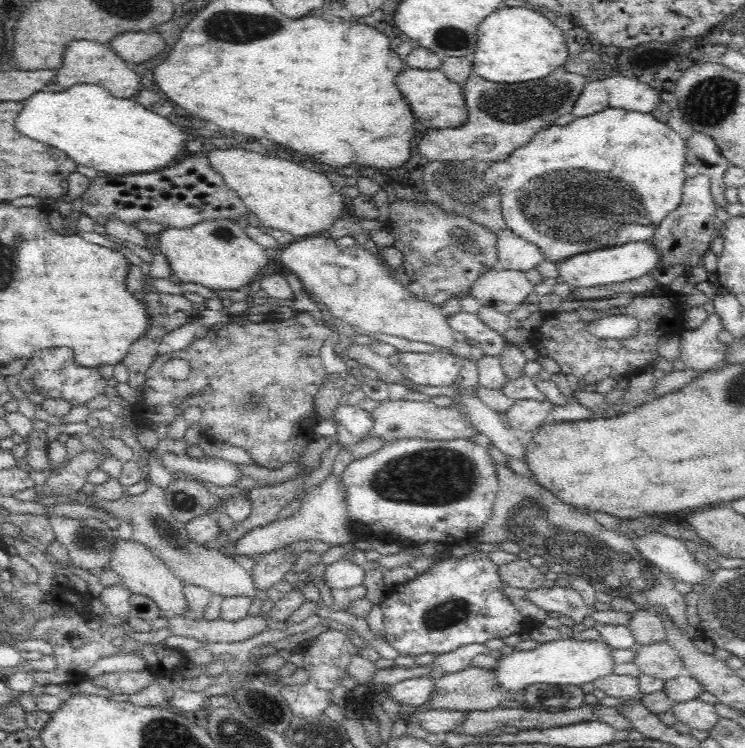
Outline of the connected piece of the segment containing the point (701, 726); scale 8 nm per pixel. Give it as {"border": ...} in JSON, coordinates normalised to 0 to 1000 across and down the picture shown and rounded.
{"border":[[[941,934],[918,940],[905,940],[902,953],[910,961],[909,965],[923,968],[930,976],[948,979],[962,968],[965,957],[958,943],[944,939]]]}

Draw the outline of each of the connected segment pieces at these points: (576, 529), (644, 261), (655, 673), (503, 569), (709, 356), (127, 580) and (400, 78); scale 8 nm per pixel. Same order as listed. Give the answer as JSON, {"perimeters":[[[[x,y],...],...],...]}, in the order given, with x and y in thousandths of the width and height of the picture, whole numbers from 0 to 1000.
{"perimeters":[[[[666,620],[668,630],[670,654],[667,667],[663,672],[662,686],[655,698],[644,707],[646,713],[636,718],[639,725],[674,725],[674,722],[690,722],[699,730],[699,735],[707,735],[711,743],[722,742],[732,746],[733,753],[749,753],[756,757],[757,765],[766,765],[784,775],[788,775],[803,791],[813,791],[823,798],[847,799],[854,807],[878,807],[883,816],[893,818],[902,832],[918,842],[923,828],[919,795],[905,785],[906,777],[891,767],[872,750],[864,749],[862,742],[851,734],[848,722],[843,721],[820,706],[809,705],[797,694],[796,689],[780,686],[779,682],[768,679],[764,674],[746,666],[741,658],[732,654],[725,646],[707,642],[703,636],[693,635],[686,627]]],[[[843,324],[836,328],[807,333],[789,338],[780,338],[761,348],[744,352],[752,372],[770,385],[789,385],[793,382],[811,382],[838,377],[850,372],[867,368],[881,357],[886,342],[877,334],[877,329],[867,324]]],[[[895,857],[879,858],[870,864],[854,861],[851,865],[855,869],[851,886],[862,901],[894,912],[921,900],[914,877]]],[[[693,747],[670,757],[670,769],[681,783],[719,789],[730,781],[730,765],[717,757],[710,749]]],[[[961,418],[950,420],[949,428],[933,441],[922,441],[913,447],[913,479],[919,489],[932,495],[956,496],[968,488],[976,460],[964,456],[964,445],[972,441],[966,424]]],[[[156,719],[153,733],[148,735],[148,746],[144,758],[161,769],[165,783],[174,791],[192,794],[204,801],[213,810],[213,814],[228,822],[244,821],[244,816],[252,813],[252,803],[244,793],[248,779],[246,779],[231,763],[215,749],[211,747],[196,730],[188,723]]],[[[548,91],[532,102],[532,115],[542,126],[545,138],[556,150],[556,163],[568,166],[573,172],[612,171],[628,160],[628,148],[623,140],[620,115],[604,110],[588,92]]]]}

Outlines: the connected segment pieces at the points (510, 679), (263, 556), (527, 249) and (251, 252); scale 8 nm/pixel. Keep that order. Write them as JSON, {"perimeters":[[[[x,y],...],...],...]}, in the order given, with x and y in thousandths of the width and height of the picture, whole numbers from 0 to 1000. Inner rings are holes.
{"perimeters":[[[[749,854],[723,860],[717,869],[690,870],[682,877],[670,876],[666,910],[679,924],[695,926],[710,916],[781,917],[824,900],[826,885],[820,865],[807,856]]],[[[388,729],[379,730],[365,738],[344,738],[341,757],[337,765],[341,781],[349,789],[358,790],[370,778],[381,774],[384,765],[389,763],[397,751],[400,738],[388,734]]],[[[685,306],[670,310],[666,329],[668,357],[675,361],[698,361],[703,365],[733,348],[719,326],[699,318]]],[[[303,291],[277,294],[244,306],[223,303],[215,310],[212,324],[211,337],[224,348],[232,372],[271,380],[283,388],[329,388],[361,348],[356,332],[337,321],[326,302]]]]}

